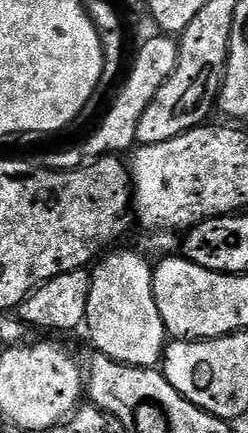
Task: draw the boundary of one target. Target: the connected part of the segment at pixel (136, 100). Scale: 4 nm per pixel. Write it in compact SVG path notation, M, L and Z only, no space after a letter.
M156 37L160 38L146 39L141 44L136 59L133 62L131 59L130 69L120 89L116 91L116 96L112 99L112 106L100 125L81 141L84 142L81 146L72 146L69 150L60 150L57 154L50 155L46 162L51 169L75 170L83 167L86 160L95 160L101 156L120 156L125 153L123 150L131 151L137 145L138 120L142 120L142 112L146 112L150 100L158 96L158 88L162 88L162 84L166 84L166 80L174 72L180 51L175 37Z

